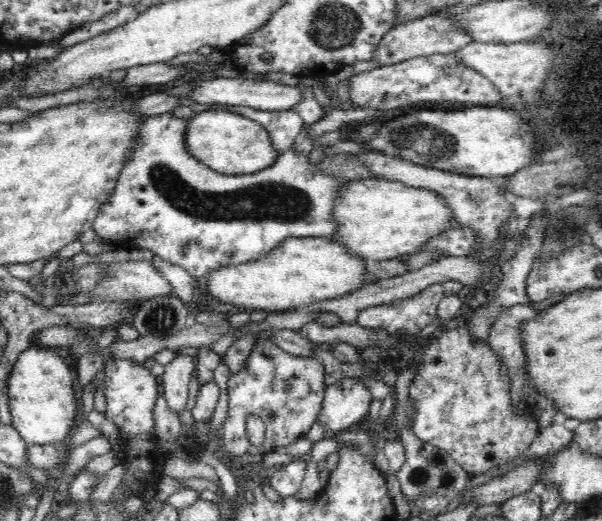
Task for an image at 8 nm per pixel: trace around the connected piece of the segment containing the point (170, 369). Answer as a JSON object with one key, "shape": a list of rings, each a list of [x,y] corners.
{"shape":[[[175,354],[170,363],[165,365],[161,393],[167,399],[172,414],[178,414],[186,407],[188,383],[195,371],[195,358],[188,354]]]}

